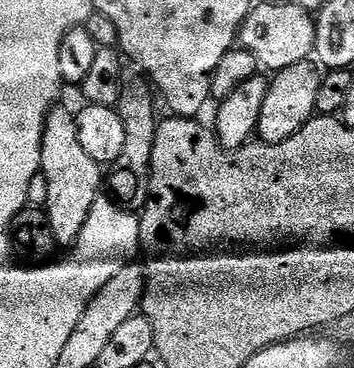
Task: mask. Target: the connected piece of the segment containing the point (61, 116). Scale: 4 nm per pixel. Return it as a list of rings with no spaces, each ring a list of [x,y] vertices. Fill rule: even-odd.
[[[57,108],[47,118],[43,129],[41,146],[41,176],[47,185],[47,204],[45,207],[46,225],[51,227],[56,243],[60,247],[71,248],[76,245],[81,230],[89,217],[94,202],[101,197],[99,185],[104,185],[105,174],[99,165],[81,148],[81,140],[77,140],[79,127],[76,115],[67,110]]]

